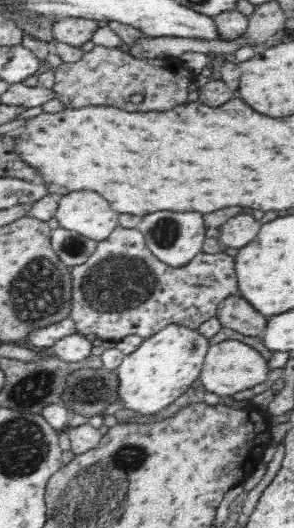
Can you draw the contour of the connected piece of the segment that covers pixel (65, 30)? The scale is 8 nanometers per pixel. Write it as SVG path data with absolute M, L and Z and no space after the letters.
M56 18L53 22L53 38L63 44L81 48L93 39L94 32L99 28L96 20L84 18Z

